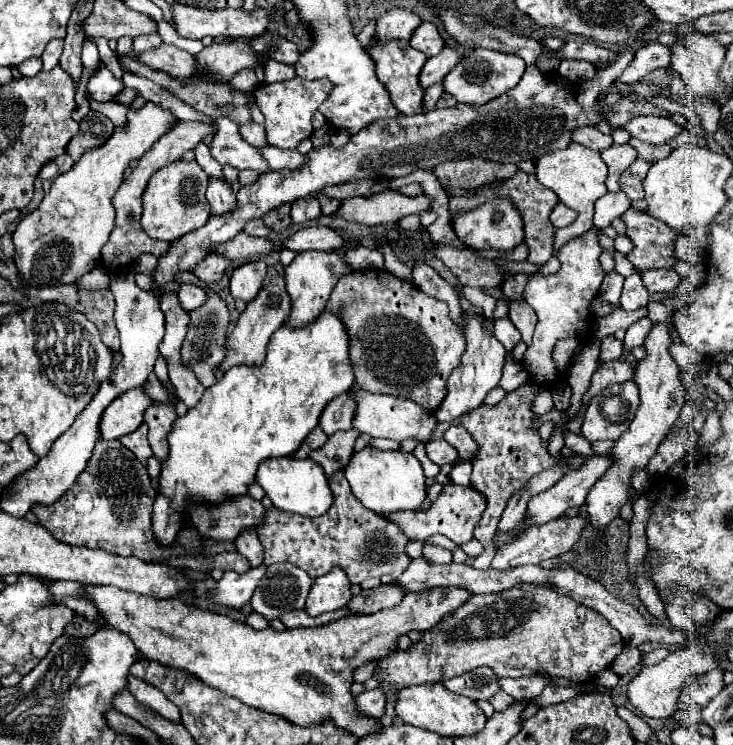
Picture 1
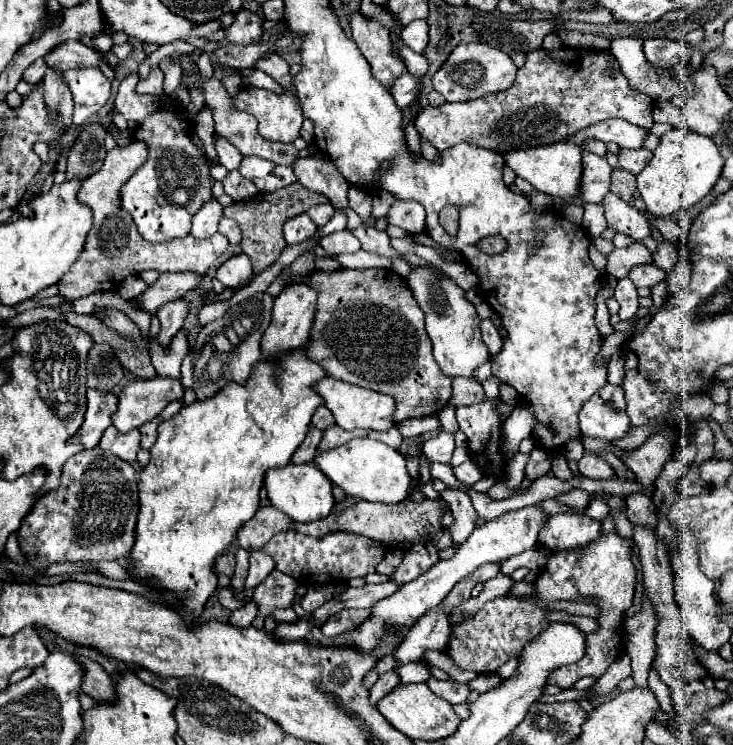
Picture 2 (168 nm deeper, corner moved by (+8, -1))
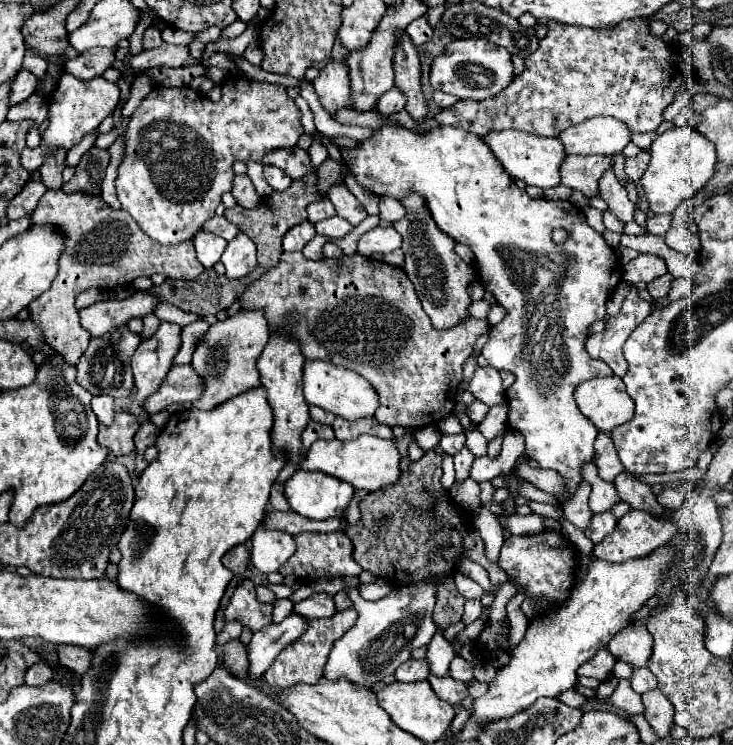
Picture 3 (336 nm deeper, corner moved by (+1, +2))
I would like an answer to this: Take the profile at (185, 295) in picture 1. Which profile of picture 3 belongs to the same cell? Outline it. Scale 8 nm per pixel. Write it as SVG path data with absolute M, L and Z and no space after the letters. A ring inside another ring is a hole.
M163 321L161 327L159 327L159 331L153 337L141 341L141 345L137 347L135 355L131 357L131 367L133 367L133 375L135 375L137 393L135 393L135 397L133 397L131 405L129 405L129 411L131 411L131 415L137 417L139 425L143 425L149 419L149 413L143 409L143 405L145 405L147 397L153 395L159 389L159 385L163 383L163 379L167 377L167 373L169 373L169 369L173 365L173 355L179 351L179 341L181 341L179 325Z

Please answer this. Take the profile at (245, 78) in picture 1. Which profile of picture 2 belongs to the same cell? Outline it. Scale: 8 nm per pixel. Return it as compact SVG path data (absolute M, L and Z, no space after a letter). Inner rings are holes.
M182 54L180 56L180 68L182 68L182 74L184 74L182 80L184 80L184 84L188 84L188 88L202 88L204 102L212 110L212 116L214 116L216 134L220 134L228 142L232 142L240 150L240 154L244 154L244 156L260 156L260 158L266 158L266 160L270 160L274 164L284 164L284 166L290 166L300 156L300 152L292 144L264 140L260 136L258 128L256 128L256 120L246 112L236 112L236 108L232 108L232 100L230 100L230 94L226 92L224 84L218 78L202 78L202 74L200 74L196 62L192 62L190 54Z

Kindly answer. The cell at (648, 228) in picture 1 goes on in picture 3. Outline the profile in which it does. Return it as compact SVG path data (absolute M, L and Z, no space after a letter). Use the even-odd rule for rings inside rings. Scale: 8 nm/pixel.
M613 167L607 169L607 173L599 179L599 197L609 205L609 211L621 219L623 223L631 223L633 221L633 203L627 197L625 187L617 181Z

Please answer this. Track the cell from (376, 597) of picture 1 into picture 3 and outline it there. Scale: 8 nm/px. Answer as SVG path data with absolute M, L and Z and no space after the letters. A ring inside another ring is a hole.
M351 607L351 609L345 609L345 611L337 611L333 617L329 619L315 619L315 621L309 621L307 623L307 629L301 637L297 637L291 645L287 645L279 655L277 659L273 661L273 665L263 673L263 679L265 683L271 685L271 689L275 693L283 691L283 689L289 689L297 683L305 683L305 685L315 685L315 681L319 681L319 677L323 675L323 667L327 663L327 655L333 647L333 643L345 635L345 631L349 631L357 621L357 611Z

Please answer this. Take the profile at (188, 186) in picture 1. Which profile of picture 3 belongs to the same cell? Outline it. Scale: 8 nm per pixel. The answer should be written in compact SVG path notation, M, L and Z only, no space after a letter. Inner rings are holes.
M231 75L221 85L219 103L209 103L205 95L191 87L153 85L125 127L125 157L119 163L115 179L117 199L121 201L121 207L137 221L141 231L161 245L191 241L197 229L215 215L221 195L231 191L235 161L261 161L271 149L295 147L301 135L301 111L295 101L287 97L285 87L281 85Z

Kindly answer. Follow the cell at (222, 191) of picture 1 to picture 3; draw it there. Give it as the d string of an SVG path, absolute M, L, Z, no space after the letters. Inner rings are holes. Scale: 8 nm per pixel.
M199 231L195 235L195 239L193 239L193 245L195 245L195 251L197 251L199 263L203 263L205 269L213 269L215 263L219 263L227 241L223 237L219 237L219 235Z

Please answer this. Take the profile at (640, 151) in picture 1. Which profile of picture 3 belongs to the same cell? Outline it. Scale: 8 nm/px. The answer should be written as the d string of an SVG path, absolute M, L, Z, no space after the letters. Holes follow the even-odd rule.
M643 151L641 155L637 155L633 159L625 159L625 173L633 183L639 183L639 179L643 177L647 165L649 165L649 153Z

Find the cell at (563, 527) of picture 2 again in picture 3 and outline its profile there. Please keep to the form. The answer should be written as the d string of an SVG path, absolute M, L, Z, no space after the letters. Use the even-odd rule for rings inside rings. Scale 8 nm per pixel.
M597 513L597 515L593 515L591 525L587 527L585 535L593 543L599 543L599 541L603 541L615 529L615 525L617 525L617 519L615 519L613 513Z

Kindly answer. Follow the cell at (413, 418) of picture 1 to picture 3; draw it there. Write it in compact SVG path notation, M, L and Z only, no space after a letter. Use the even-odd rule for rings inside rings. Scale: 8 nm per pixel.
M305 361L303 367L303 389L305 399L311 405L319 405L335 415L347 417L349 421L359 417L373 417L375 409L379 407L379 395L369 385L367 379L363 379L359 373L353 373L343 367L335 367L329 361Z

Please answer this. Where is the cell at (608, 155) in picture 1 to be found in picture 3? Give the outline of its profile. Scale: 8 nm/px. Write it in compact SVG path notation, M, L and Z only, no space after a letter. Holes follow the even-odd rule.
M567 155L559 169L561 185L581 191L585 197L595 197L599 193L599 179L609 167L611 167L609 157Z

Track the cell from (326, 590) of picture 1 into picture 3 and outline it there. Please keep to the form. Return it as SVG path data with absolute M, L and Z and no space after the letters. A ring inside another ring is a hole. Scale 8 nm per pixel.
M315 593L303 601L297 601L293 607L293 613L305 617L305 619L321 619L331 617L335 613L333 597L329 593Z

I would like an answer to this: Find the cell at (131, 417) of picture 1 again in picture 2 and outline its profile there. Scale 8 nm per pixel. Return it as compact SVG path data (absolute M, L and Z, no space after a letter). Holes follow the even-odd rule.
M174 378L134 380L118 396L118 408L112 414L112 426L118 432L130 432L156 418L172 400L184 396L184 386Z

